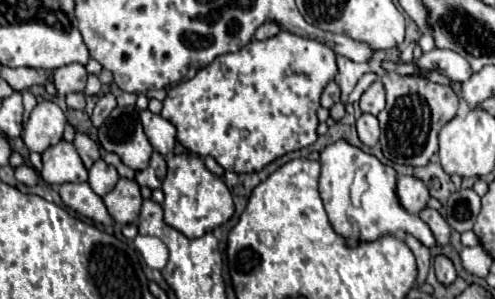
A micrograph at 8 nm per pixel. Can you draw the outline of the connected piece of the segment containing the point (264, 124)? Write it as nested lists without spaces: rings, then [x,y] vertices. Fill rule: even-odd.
[[[279,32],[277,36],[273,36],[269,40],[263,40],[263,42],[261,40],[251,40],[239,52],[235,52],[235,54],[224,54],[215,58],[209,66],[205,66],[203,70],[199,70],[195,78],[169,88],[167,90],[167,98],[163,100],[161,116],[165,120],[169,120],[169,122],[175,124],[175,128],[177,128],[177,140],[187,150],[191,150],[191,152],[195,152],[199,156],[213,156],[219,166],[223,166],[225,170],[231,170],[231,172],[259,172],[263,166],[267,166],[275,158],[287,154],[291,150],[307,148],[307,146],[311,146],[317,140],[317,114],[315,112],[319,108],[319,96],[321,96],[325,84],[331,82],[335,78],[335,74],[337,74],[337,62],[335,62],[335,58],[337,58],[335,52],[327,44],[321,44],[317,40],[309,40],[309,38],[291,34],[291,32]]]

